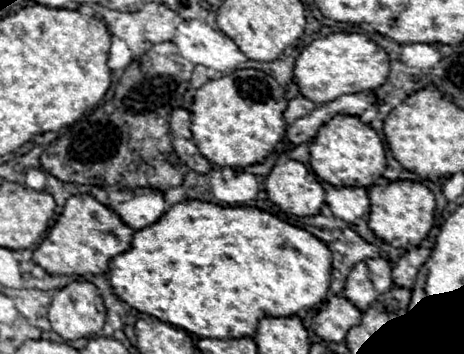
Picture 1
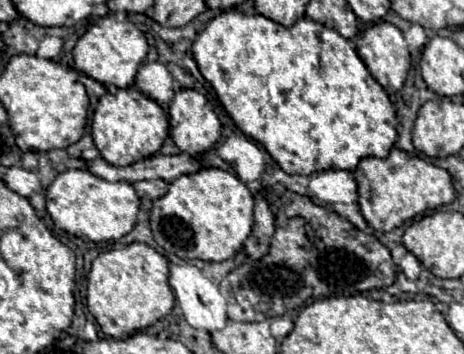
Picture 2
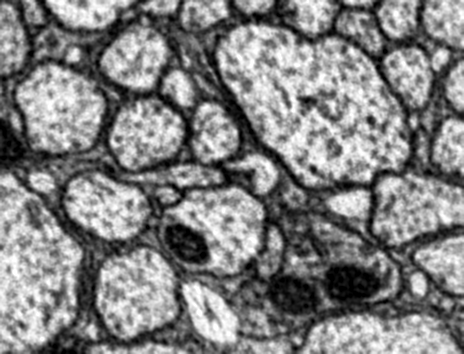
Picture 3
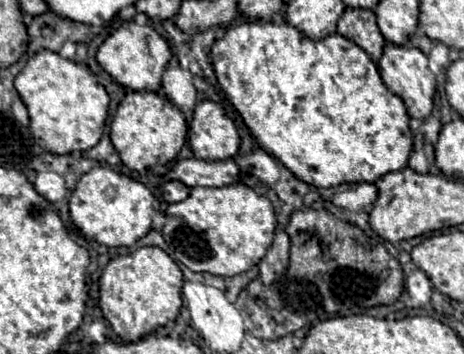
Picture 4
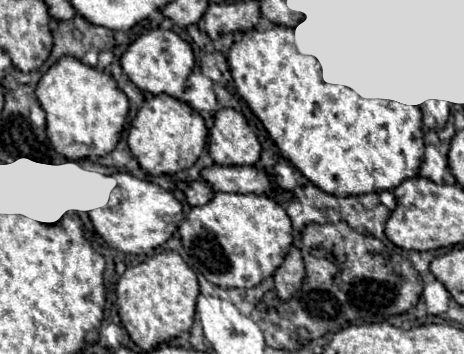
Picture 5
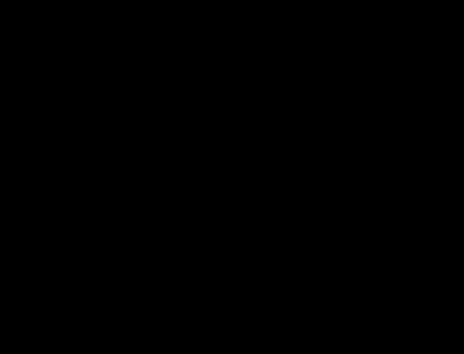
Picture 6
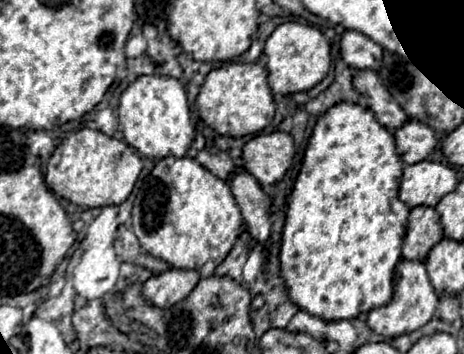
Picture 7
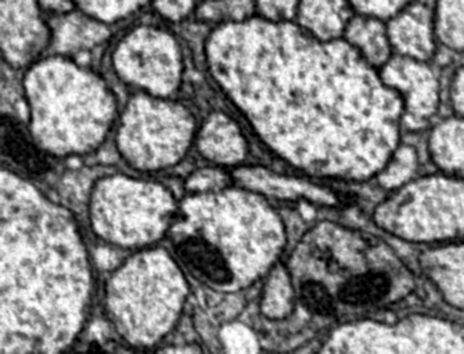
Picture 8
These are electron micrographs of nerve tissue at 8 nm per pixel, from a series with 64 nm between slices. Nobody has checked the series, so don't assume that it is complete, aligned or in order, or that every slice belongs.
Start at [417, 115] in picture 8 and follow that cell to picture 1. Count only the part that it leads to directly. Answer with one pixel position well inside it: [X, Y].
[168, 349]

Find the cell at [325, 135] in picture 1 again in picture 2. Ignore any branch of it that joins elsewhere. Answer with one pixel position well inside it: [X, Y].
[127, 127]

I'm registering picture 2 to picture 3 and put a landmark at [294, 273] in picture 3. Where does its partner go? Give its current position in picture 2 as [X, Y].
[285, 259]

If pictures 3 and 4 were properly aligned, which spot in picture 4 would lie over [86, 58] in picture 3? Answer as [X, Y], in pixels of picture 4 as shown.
[81, 51]

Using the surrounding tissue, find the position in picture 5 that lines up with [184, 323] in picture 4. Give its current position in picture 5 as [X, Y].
[196, 335]

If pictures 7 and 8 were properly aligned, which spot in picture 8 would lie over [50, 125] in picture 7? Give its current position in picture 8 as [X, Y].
[86, 311]

